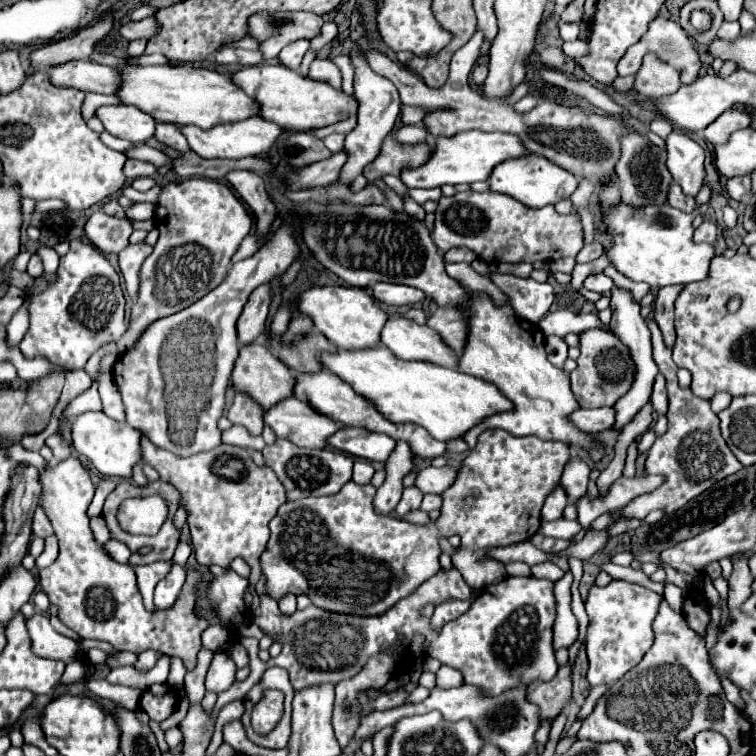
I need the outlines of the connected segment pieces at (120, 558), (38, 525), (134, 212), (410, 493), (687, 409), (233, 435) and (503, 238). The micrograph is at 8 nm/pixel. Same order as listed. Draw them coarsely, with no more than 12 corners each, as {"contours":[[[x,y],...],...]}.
{"contours":[[[107,540],[105,550],[115,562],[127,564],[131,556],[129,548]],[[41,508],[35,510],[33,536],[47,538],[53,534],[49,518]],[[135,202],[125,210],[125,216],[133,222],[153,220],[155,204]],[[415,486],[403,490],[403,498],[397,504],[399,516],[417,510],[423,492]],[[659,326],[653,360],[669,392],[669,426],[645,474],[667,480],[623,508],[643,520],[673,514],[743,468],[711,402],[677,384]],[[243,426],[225,430],[223,442],[263,450],[263,436],[247,434]],[[499,192],[439,200],[433,240],[489,264],[577,256],[575,212]]]}

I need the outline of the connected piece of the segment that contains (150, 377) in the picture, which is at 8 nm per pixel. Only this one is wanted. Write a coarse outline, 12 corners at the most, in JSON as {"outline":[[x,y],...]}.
{"outline":[[283,224],[223,284],[113,364],[127,424],[193,456],[239,352],[237,318],[299,252]]}

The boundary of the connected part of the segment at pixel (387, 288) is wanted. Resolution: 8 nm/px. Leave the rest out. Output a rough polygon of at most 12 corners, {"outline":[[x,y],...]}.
{"outline":[[377,282],[373,296],[389,306],[413,306],[425,300],[421,290]]}

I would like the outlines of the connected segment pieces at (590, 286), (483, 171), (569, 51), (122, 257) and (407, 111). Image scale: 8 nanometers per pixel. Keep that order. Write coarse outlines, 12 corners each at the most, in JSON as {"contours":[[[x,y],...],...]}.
{"contours":[[[591,274],[583,286],[603,294],[613,288],[605,274]],[[471,130],[437,138],[409,188],[489,180],[499,162],[531,154],[519,136]],[[583,40],[563,42],[567,56],[583,56],[587,42]],[[129,244],[119,252],[127,292],[137,300],[139,268],[153,252],[149,244]],[[403,106],[403,124],[421,124],[421,108]]]}

